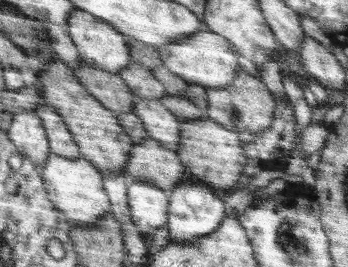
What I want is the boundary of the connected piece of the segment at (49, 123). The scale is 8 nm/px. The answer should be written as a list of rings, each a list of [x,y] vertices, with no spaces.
[[[45,104],[33,111],[42,120],[49,136],[50,151],[57,156],[63,156],[75,160],[81,157],[81,149],[74,140],[74,135],[66,125],[64,118],[53,107]]]

